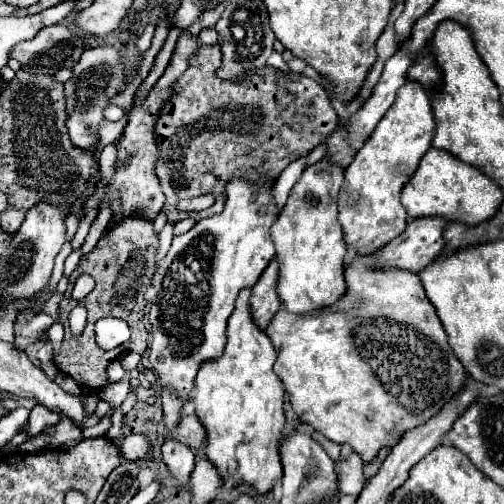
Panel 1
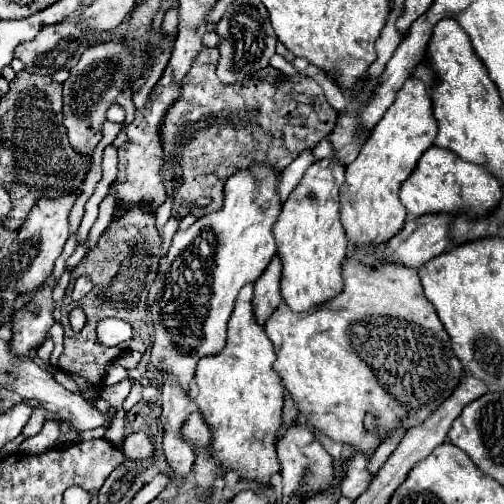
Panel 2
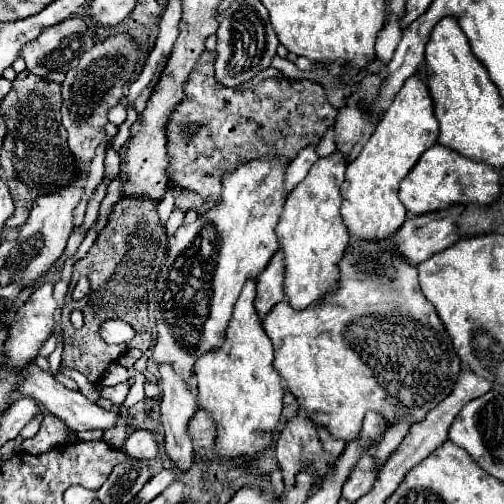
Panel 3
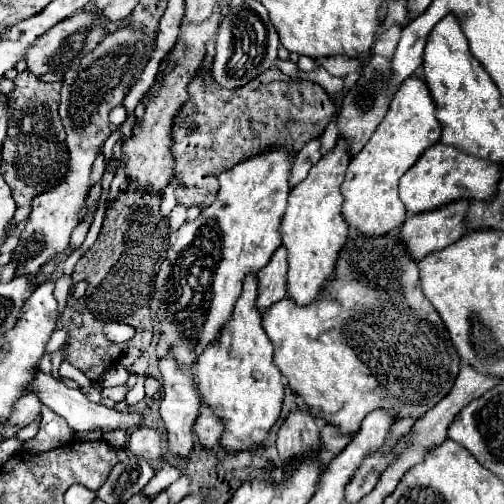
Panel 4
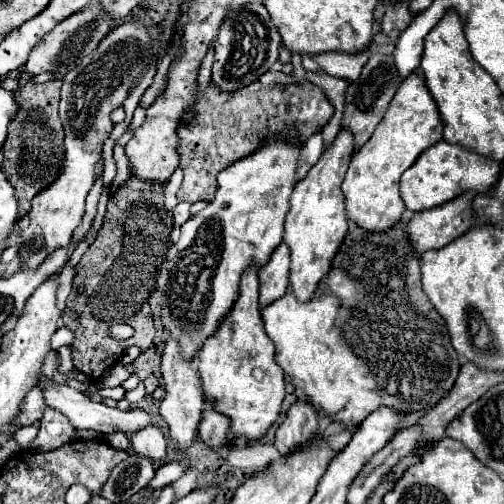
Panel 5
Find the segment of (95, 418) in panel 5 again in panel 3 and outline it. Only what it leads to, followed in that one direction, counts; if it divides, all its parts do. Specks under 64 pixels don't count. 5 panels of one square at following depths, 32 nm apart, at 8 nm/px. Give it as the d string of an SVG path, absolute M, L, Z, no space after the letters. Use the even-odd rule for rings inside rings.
M38 366L32 368L32 376L28 376L28 380L24 380L24 392L20 392L22 396L36 396L36 400L46 406L52 414L56 414L58 418L62 418L66 422L66 426L74 432L80 432L80 430L94 430L94 428L100 428L100 430L108 430L108 428L114 428L118 420L124 420L126 426L132 424L132 418L128 414L118 414L116 410L104 410L100 408L98 404L90 402L84 394L80 394L78 390L68 390L66 386L62 386L60 382L56 382L56 378L50 374L50 372L42 372Z

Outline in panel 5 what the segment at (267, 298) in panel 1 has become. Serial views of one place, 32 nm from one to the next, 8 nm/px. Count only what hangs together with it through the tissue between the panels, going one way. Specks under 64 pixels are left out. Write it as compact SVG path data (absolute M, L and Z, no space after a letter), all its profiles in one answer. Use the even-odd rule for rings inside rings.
M282 242L270 256L270 260L258 270L260 274L260 306L268 306L272 300L280 298L290 282L290 248L286 242Z

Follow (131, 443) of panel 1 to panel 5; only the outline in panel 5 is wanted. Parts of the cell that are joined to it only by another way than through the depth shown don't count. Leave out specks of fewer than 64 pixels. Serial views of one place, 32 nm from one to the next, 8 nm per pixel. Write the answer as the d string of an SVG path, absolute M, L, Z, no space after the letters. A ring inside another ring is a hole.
M148 426L148 428L132 434L130 442L132 442L132 450L136 454L152 458L152 460L162 460L168 450L168 438L156 426Z

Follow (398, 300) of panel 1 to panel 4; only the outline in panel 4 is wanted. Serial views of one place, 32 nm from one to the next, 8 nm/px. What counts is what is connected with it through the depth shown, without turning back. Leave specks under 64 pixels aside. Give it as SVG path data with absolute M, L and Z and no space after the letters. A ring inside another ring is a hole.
M352 230L336 260L334 276L324 282L316 300L298 306L286 296L272 304L262 314L262 320L266 334L274 344L274 362L288 378L290 388L306 404L292 410L278 430L276 450L284 464L320 448L316 418L336 424L342 434L354 434L364 416L376 408L388 408L388 412L396 412L396 418L420 418L450 392L460 370L458 352L450 342L442 318L420 288L418 262L410 256L398 230L384 236L364 236Z

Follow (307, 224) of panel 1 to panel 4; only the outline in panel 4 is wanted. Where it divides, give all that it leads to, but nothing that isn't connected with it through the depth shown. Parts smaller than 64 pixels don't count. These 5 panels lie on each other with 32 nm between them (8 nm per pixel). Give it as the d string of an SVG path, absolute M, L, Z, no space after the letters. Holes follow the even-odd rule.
M340 136L336 146L310 168L310 174L300 184L292 188L292 196L288 198L288 212L280 230L282 244L288 248L288 296L292 296L296 304L310 304L316 298L324 280L332 276L336 256L348 236L348 224L342 214L344 196L340 194L348 164L348 140Z

